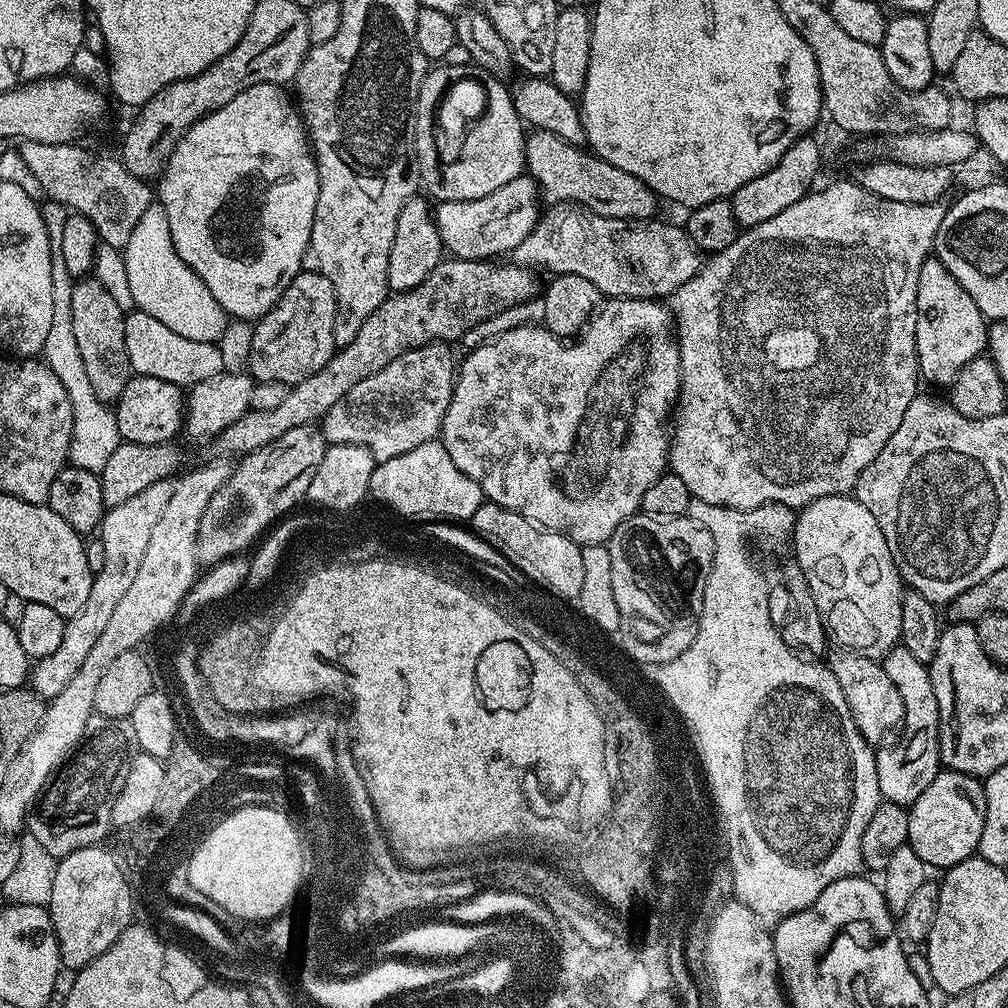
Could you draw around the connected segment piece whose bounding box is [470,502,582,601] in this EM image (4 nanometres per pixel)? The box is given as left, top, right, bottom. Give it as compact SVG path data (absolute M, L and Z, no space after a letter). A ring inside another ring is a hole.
M485 502L478 510L474 510L470 528L489 549L495 550L503 559L519 562L535 580L549 584L561 594L579 601L582 594L581 545L574 543L569 536L552 532L548 528L539 528L537 524L522 518L522 514L514 514L514 510L506 510L491 502Z

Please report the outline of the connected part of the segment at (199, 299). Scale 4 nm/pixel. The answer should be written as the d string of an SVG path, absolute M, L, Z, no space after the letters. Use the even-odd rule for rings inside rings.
M159 202L151 204L139 219L122 253L133 302L139 311L158 318L167 329L191 341L212 344L222 341L230 317L218 306L214 294L206 290L206 282L202 282L202 278L182 262L178 250L174 250L170 218L166 218L166 210Z

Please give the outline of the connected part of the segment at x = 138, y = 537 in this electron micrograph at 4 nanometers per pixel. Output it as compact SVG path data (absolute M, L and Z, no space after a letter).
M172 480L154 482L154 486L146 486L142 494L134 494L134 498L122 502L122 506L114 506L105 511L104 519L100 521L98 539L106 549L106 562L102 570L94 573L90 594L82 610L65 619L62 646L58 646L54 654L46 654L46 658L31 665L30 688L41 701L47 702L62 694L66 682L70 682L70 678L78 674L78 666L86 662L86 654L90 654L94 642L98 642L102 629L106 627L106 622L110 622L114 609L118 607L118 601L126 595L126 589L134 583L134 578L138 575L138 566L142 563L142 557L146 555L147 544L150 543L150 534L158 518L162 518L162 510L166 510L175 489L176 485Z

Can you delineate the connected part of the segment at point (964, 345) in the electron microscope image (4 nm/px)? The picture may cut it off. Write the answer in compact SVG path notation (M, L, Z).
M935 258L924 261L918 274L918 302L916 303L916 361L920 367L919 375L924 376L932 384L951 385L956 375L971 362L975 356L981 355L988 346L988 324L986 317L974 306L974 298L958 286L954 274L942 266Z

